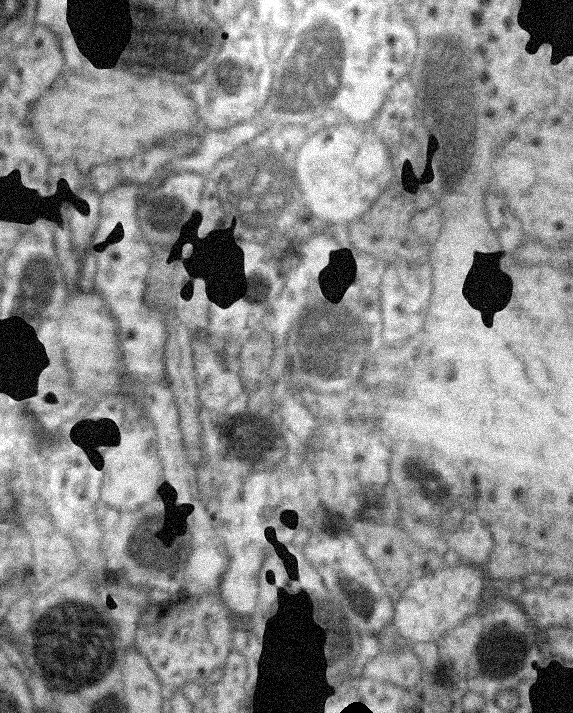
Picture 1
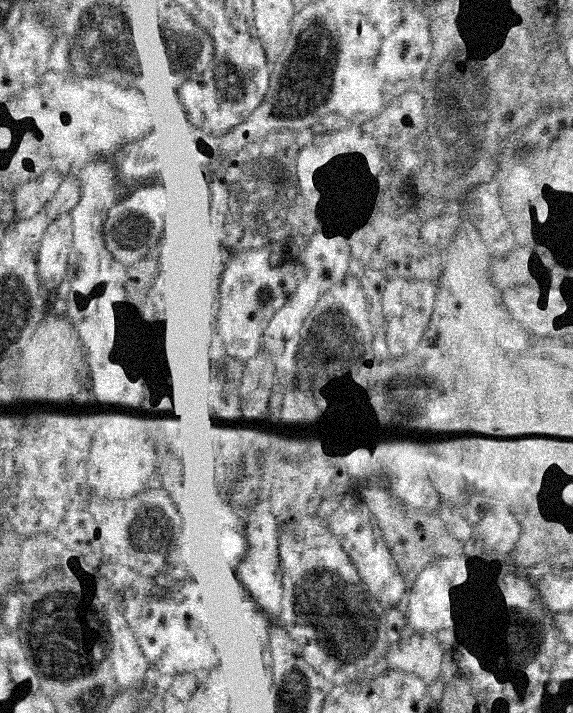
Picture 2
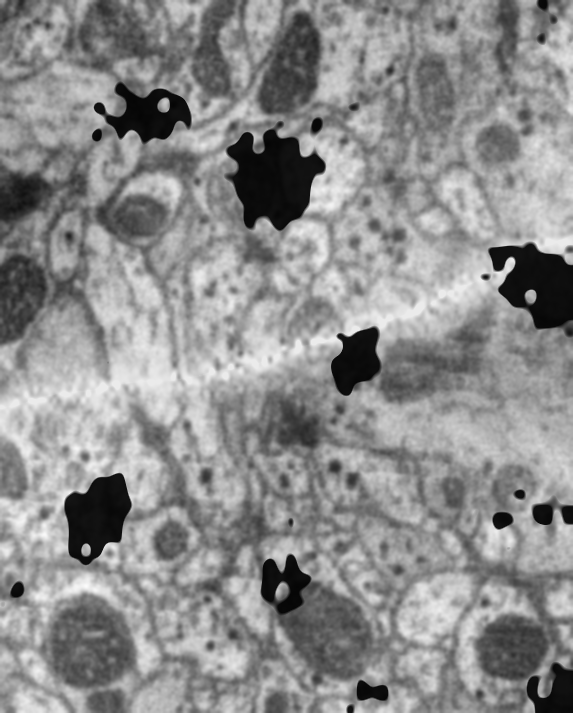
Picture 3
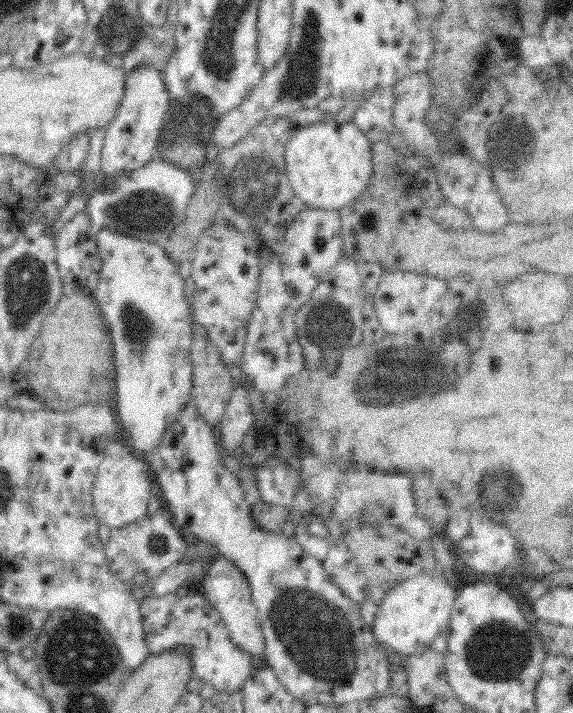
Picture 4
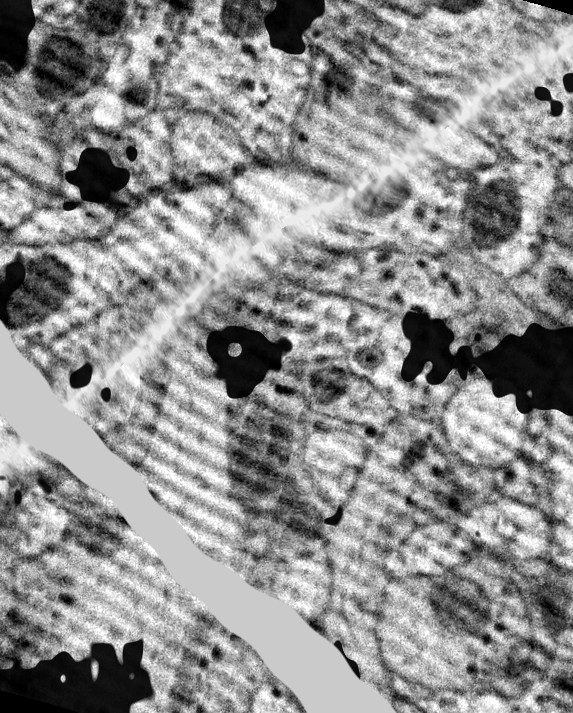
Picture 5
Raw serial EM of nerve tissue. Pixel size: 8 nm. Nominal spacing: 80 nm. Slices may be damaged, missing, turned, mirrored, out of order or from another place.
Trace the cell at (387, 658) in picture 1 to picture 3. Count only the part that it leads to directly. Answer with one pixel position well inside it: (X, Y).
(425, 665)

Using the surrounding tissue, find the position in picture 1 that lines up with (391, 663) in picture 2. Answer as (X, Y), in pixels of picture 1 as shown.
(370, 675)

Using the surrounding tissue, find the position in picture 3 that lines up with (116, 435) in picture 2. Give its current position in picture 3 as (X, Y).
(137, 449)

